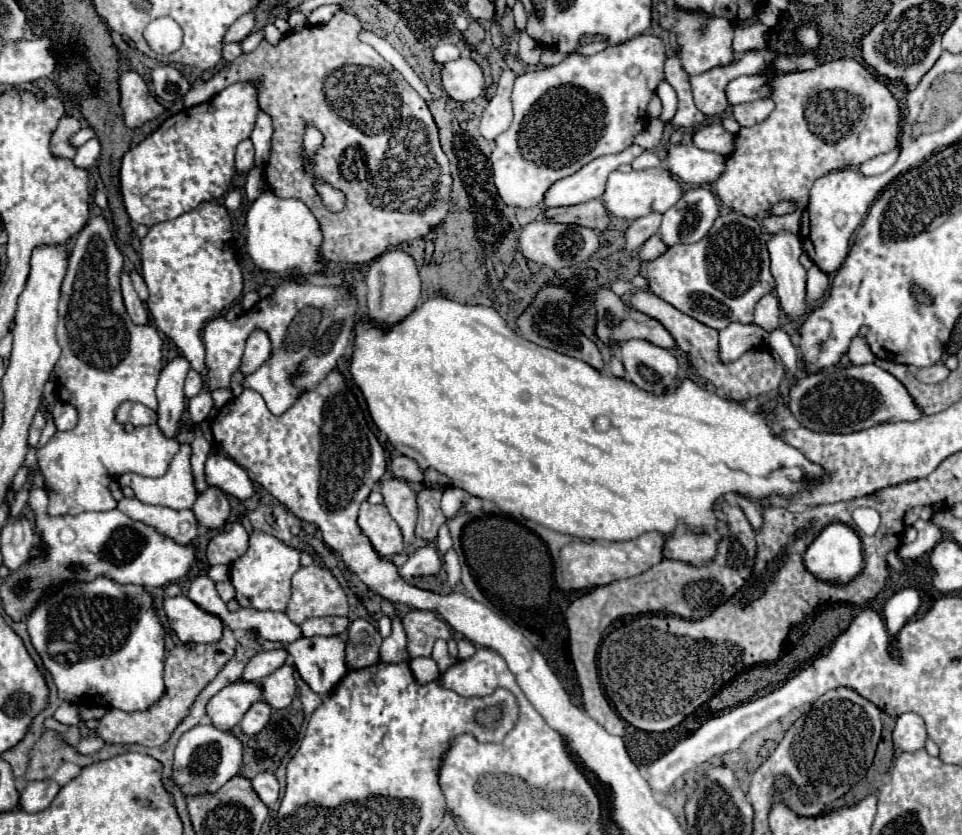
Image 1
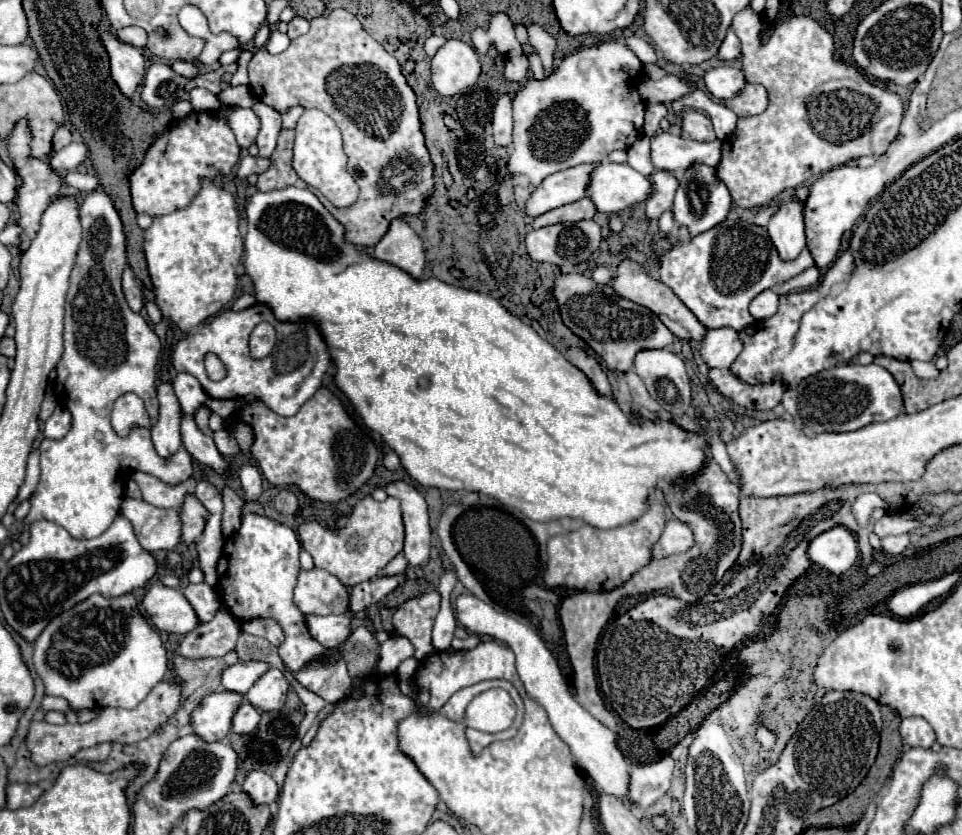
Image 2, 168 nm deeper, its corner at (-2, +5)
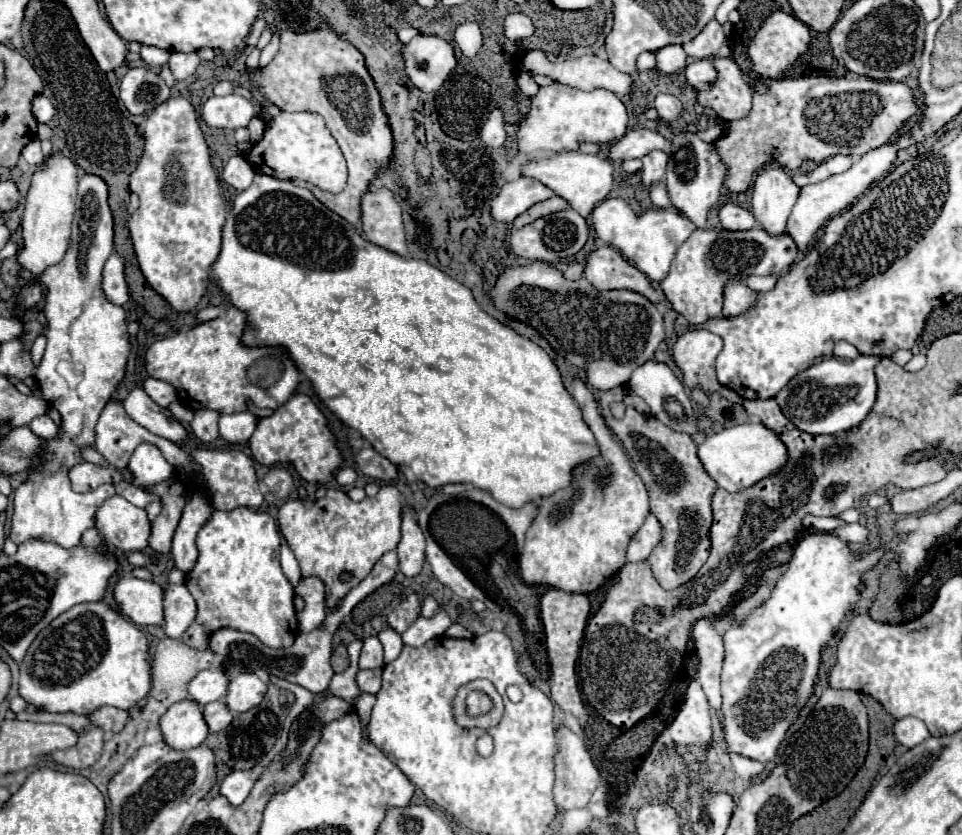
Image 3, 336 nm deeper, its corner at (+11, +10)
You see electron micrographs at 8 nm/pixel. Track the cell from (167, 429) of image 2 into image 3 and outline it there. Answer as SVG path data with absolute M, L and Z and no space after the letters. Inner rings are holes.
M138 445L128 467L134 473L134 485L138 487L150 487L174 475L174 467L158 453L156 445Z

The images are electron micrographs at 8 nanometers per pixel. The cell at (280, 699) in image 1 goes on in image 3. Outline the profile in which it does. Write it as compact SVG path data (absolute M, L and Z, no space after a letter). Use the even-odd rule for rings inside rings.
M240 673L230 681L226 705L232 713L244 713L262 701L268 683L264 683L256 673Z

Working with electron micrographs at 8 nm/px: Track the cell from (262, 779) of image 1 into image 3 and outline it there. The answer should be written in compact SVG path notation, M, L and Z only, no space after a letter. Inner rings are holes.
M230 773L220 787L220 793L232 803L232 805L242 805L246 801L246 797L250 795L254 781L258 781L258 777L254 777L252 773Z

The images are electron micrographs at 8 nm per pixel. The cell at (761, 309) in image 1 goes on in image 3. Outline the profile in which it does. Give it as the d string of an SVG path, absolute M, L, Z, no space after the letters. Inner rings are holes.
M736 281L728 283L724 287L724 315L726 317L736 317L746 313L746 309L752 309L756 305L758 293L752 291L748 285Z

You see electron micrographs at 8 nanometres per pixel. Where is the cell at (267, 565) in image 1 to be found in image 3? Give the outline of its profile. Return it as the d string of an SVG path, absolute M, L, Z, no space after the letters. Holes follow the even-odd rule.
M238 507L232 511L214 511L212 519L198 533L196 545L200 557L196 567L186 575L186 587L198 603L198 615L188 631L182 635L182 641L194 649L208 647L208 635L222 627L232 627L238 631L254 633L264 645L272 649L286 649L294 643L298 635L296 607L294 607L294 589L280 567L280 531L276 519L268 513L254 511L250 507Z

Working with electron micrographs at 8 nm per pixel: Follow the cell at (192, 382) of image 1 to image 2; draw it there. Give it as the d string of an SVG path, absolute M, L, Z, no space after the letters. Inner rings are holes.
M177 374L171 384L173 384L175 396L179 400L179 406L181 406L183 414L195 414L197 408L205 404L207 396L205 396L205 392L199 386L195 376L191 376L191 374Z

